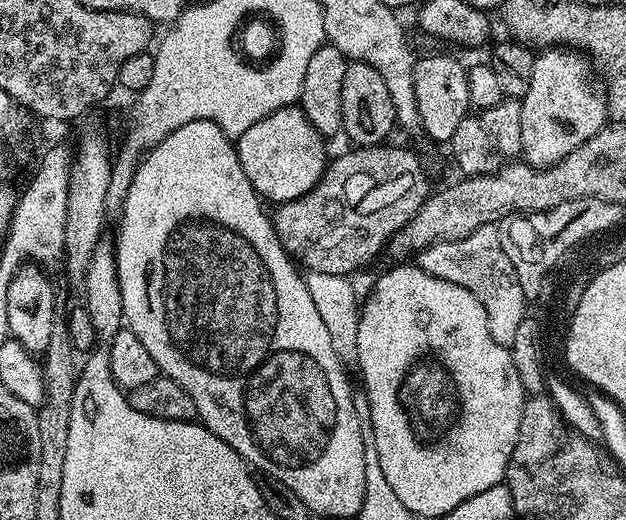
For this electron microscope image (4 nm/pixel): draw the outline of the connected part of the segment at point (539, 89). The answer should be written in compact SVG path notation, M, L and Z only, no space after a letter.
M550 46L534 59L531 86L527 86L527 94L520 97L524 163L533 168L555 166L555 162L567 158L571 150L579 150L587 138L606 127L607 100L599 88L597 93L592 71L590 61L580 51L564 46Z

